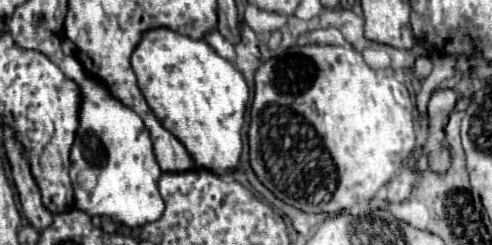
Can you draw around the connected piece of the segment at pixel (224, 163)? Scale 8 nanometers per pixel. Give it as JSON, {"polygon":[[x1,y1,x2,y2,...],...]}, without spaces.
{"polygon":[[154,27,142,35,142,41,136,45,130,63,148,107,154,111,158,121,184,143,184,147,194,157,196,167,204,167,214,173,228,173,238,167,242,151,240,129,244,123,244,111,250,91,242,73,230,61,216,55,214,49,202,39,194,41,172,29]]}

